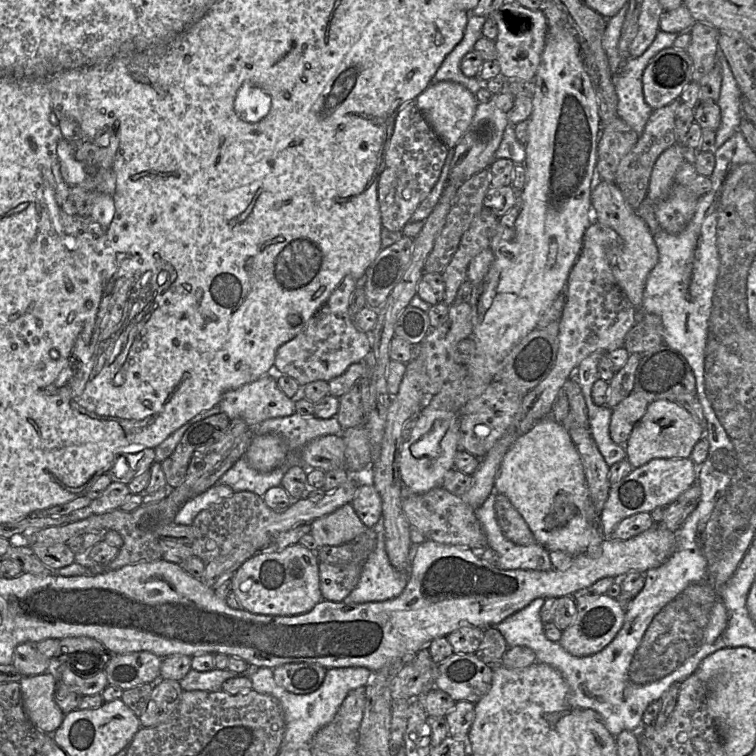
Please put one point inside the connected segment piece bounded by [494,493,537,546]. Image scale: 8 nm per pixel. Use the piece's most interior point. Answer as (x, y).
(513, 526)

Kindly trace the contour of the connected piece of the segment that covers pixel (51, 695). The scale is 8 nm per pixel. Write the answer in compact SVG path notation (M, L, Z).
M54 674L24 676L19 683L29 720L40 731L52 735L65 716L55 701L57 681Z

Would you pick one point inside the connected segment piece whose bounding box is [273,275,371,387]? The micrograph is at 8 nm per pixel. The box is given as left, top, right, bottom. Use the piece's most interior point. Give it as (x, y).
(330, 342)

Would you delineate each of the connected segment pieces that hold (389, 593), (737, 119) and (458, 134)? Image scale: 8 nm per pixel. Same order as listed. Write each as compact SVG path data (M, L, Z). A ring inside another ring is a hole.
M383 515L373 526L376 544L370 552L357 586L343 600L345 603L383 602L398 597L409 579L409 571L396 570L385 549Z
M728 61L723 62L721 71L722 86L718 99L718 105L721 109L721 124L716 131L716 150L739 130L742 121L742 93L737 85Z
M452 81L431 82L415 100L430 127L449 149L454 149L468 129L478 104L474 94Z

